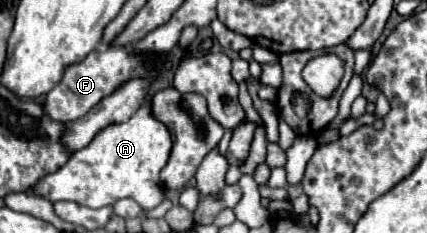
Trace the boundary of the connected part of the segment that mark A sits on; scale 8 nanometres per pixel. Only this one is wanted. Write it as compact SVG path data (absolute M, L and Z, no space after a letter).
M145 100L127 122L105 126L85 148L77 150L65 166L41 178L41 182L37 182L33 188L37 196L51 202L73 200L89 208L101 208L115 204L121 198L131 198L141 208L151 210L165 198L159 172L165 166L169 152L171 134L167 126L155 118L151 100Z

